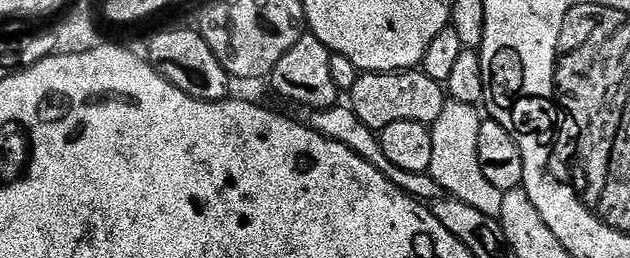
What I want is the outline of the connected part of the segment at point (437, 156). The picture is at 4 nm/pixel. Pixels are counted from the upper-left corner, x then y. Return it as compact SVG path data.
M449 101L445 105L442 116L438 116L438 120L430 127L434 153L428 173L445 195L470 204L470 208L478 208L478 212L486 212L486 216L499 218L504 191L494 188L494 184L486 180L482 164L478 164L478 128L482 121L482 114L479 113L481 111L470 104Z

